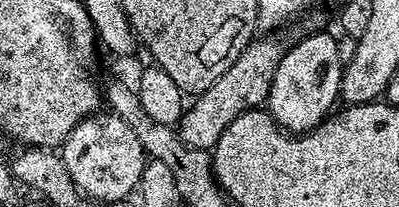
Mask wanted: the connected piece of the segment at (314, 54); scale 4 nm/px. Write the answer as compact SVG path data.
M311 33L308 37L301 38L292 49L288 48L284 52L281 63L273 75L271 90L265 102L271 118L288 134L310 133L322 121L326 121L332 110L336 108L335 101L340 100L339 84L343 78L343 67L344 63L338 59L338 43L334 36L330 37L327 33Z

